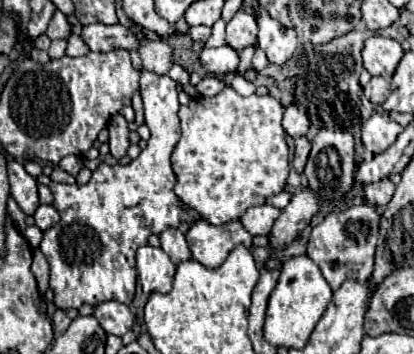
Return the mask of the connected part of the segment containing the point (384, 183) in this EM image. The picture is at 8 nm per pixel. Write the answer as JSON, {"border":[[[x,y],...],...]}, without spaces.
{"border":[[[382,179],[378,183],[364,187],[364,199],[366,199],[366,203],[370,203],[374,207],[386,207],[390,203],[394,191],[396,191],[396,185],[390,179]]]}

